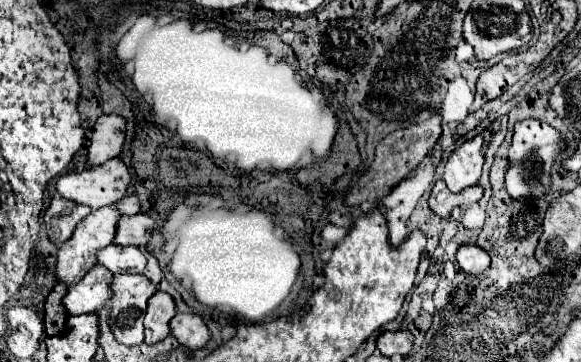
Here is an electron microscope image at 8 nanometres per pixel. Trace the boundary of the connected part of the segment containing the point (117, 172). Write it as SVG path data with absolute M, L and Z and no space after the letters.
M111 158L99 166L83 172L71 172L57 180L57 192L77 204L85 204L91 210L113 206L119 202L131 184L129 168L121 158Z

